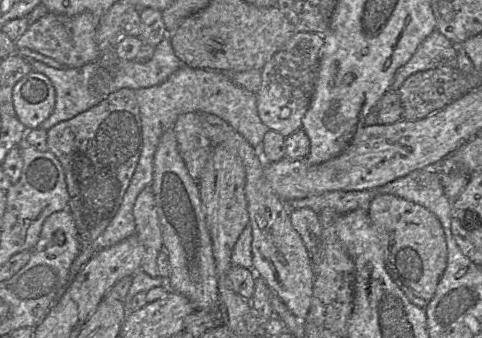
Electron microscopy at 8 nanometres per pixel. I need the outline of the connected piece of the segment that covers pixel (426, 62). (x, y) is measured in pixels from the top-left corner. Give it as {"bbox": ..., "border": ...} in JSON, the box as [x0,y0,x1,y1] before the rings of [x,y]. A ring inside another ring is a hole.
{"bbox":[390,30,459,91],"border":[[[434,30],[418,46],[411,59],[396,73],[390,90],[398,91],[412,74],[439,67],[457,68],[459,48],[438,30]]]}

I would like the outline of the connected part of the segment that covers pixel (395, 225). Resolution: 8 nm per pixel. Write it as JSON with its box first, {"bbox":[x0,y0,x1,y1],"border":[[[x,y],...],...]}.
{"bbox":[368,194,447,308],"border":[[[392,194],[376,195],[368,207],[368,215],[382,246],[388,274],[411,303],[426,308],[447,266],[447,242],[439,219],[425,207]]]}

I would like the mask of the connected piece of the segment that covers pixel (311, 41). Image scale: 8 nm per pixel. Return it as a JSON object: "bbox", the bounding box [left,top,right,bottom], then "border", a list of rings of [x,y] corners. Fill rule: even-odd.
{"bbox":[256,32,323,138],"border":[[[297,32],[263,66],[261,86],[256,94],[256,105],[261,121],[269,128],[269,130],[278,132],[286,138],[301,129],[302,118],[310,106],[313,95],[323,45],[323,35],[309,32]]]}

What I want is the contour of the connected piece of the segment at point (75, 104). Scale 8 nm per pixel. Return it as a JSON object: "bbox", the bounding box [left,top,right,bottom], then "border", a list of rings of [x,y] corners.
{"bbox":[28,59,105,131],"border":[[[33,59],[28,60],[32,72],[47,76],[55,89],[54,108],[38,128],[47,131],[55,124],[73,118],[105,98],[91,93],[90,80],[102,69],[96,62],[78,68],[56,69]]]}

